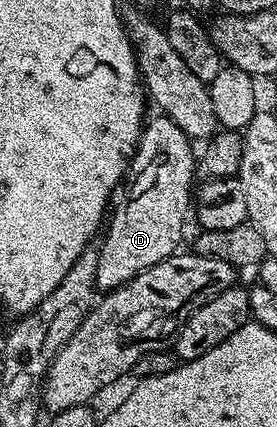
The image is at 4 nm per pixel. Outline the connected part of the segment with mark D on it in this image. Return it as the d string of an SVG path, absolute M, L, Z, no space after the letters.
M162 115L156 118L156 121L148 120L139 134L139 143L135 147L137 164L134 166L132 193L115 214L110 214L107 234L106 229L102 234L103 245L98 246L96 290L120 289L126 281L131 281L141 271L161 263L180 248L183 220L189 217L193 205L197 153L191 150L192 138L187 137L185 131L177 127L177 123Z

